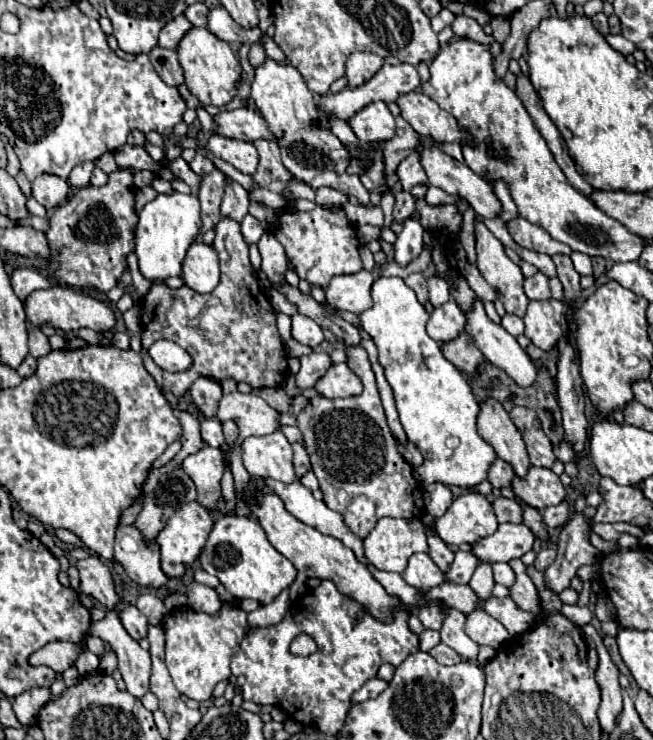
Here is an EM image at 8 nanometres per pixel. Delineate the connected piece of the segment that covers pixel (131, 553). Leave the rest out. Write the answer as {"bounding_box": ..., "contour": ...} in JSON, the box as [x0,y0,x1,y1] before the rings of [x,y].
{"bounding_box":[113,526,169,590],"contour":[[[135,526],[117,528],[113,556],[125,568],[127,576],[139,586],[159,590],[169,580],[159,566],[157,544],[145,546],[143,534]]]}

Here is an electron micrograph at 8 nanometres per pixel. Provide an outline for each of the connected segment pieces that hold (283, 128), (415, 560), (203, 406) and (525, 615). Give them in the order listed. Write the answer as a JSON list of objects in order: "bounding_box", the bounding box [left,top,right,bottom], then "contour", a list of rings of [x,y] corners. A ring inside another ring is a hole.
[{"bounding_box":[251,60,369,206],"contour":[[[265,60],[265,64],[255,70],[251,100],[259,108],[273,136],[277,136],[281,162],[293,178],[303,180],[315,190],[321,186],[331,186],[343,194],[355,196],[363,206],[369,204],[369,192],[363,188],[359,176],[347,172],[347,150],[343,148],[339,138],[331,134],[331,130],[319,124],[321,112],[315,104],[315,98],[307,88],[303,76],[293,66],[281,66],[275,64],[275,60]]]},{"bounding_box":[403,552,445,590],"contour":[[[421,552],[421,554],[413,554],[409,558],[409,566],[403,574],[403,580],[417,588],[417,590],[429,590],[435,588],[439,584],[445,582],[445,574],[439,570],[439,566],[429,558],[429,554]]]},{"bounding_box":[189,378,221,418],"contour":[[[199,378],[193,382],[193,386],[189,388],[191,392],[191,400],[195,404],[195,408],[211,418],[217,414],[217,406],[219,406],[219,400],[221,400],[221,384],[215,382],[215,380],[207,380],[207,378]]]},{"bounding_box":[483,598,539,636],"contour":[[[489,598],[487,604],[483,604],[483,610],[495,620],[499,620],[511,636],[523,634],[539,620],[537,614],[517,608],[517,604],[511,598]]]}]

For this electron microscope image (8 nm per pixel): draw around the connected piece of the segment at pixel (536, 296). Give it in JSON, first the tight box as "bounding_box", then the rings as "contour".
{"bounding_box":[525,272,551,300],"contour":[[[537,272],[535,276],[525,280],[525,294],[529,300],[549,300],[551,290],[549,290],[549,278],[543,272]]]}

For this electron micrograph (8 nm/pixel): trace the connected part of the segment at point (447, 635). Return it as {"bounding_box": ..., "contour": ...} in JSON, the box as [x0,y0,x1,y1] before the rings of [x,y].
{"bounding_box":[441,608,479,660],"contour":[[[447,608],[445,612],[445,622],[441,628],[441,642],[453,648],[461,656],[461,660],[477,660],[479,644],[473,642],[465,634],[465,614],[455,612],[453,608]]]}

